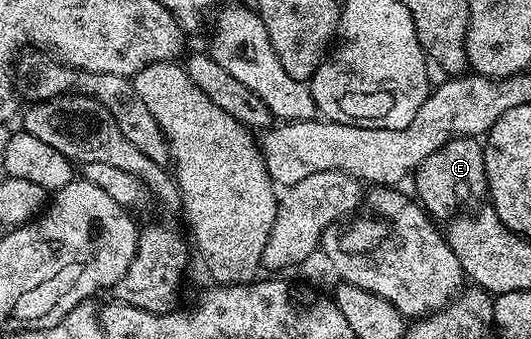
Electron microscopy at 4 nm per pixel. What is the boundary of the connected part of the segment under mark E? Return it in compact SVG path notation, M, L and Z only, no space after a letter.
M477 137L452 139L451 142L435 149L415 172L417 178L416 198L434 220L445 221L464 212L472 203L480 204L486 198L485 148Z

